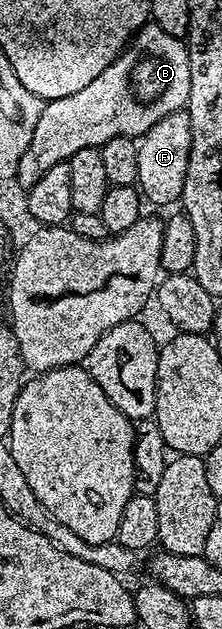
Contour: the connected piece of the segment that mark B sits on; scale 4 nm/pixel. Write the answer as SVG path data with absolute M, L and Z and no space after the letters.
M146 24L133 35L128 46L121 55L111 63L87 88L79 88L71 96L51 98L45 102L43 112L39 116L39 124L35 124L35 133L31 136L31 144L27 144L27 152L19 156L17 180L22 191L29 191L32 186L39 184L40 178L55 164L68 162L79 148L101 147L104 142L115 136L127 136L140 139L163 116L184 111L189 105L191 96L191 60L188 45L182 39L171 36L171 32L163 32L163 28Z

